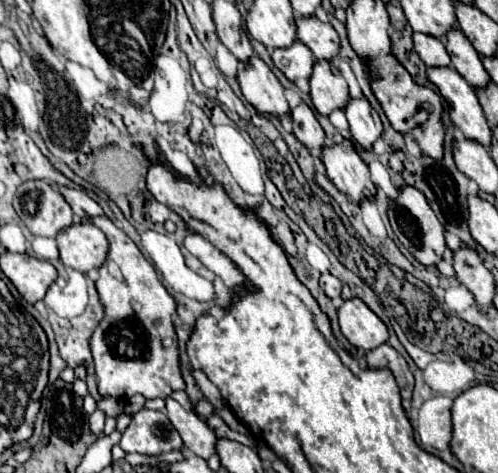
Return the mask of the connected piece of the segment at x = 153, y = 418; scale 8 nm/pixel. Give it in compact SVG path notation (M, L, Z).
M139 410L127 430L121 436L119 446L125 452L139 454L161 454L169 450L181 450L181 436L169 422L169 418L159 410Z

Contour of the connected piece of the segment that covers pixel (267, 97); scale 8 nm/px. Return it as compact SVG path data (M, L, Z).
M251 56L249 62L237 66L237 82L241 92L255 110L263 114L289 116L289 104L283 94L283 86L271 68L259 58Z

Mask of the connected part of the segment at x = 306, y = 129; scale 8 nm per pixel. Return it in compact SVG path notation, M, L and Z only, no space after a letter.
M305 102L291 108L291 122L293 122L293 134L297 136L297 140L303 142L311 152L319 152L323 148L325 132L317 122L313 110Z

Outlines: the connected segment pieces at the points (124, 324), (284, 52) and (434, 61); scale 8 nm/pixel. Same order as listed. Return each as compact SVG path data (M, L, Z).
M93 216L91 220L99 230L103 230L109 240L109 254L99 268L97 280L97 290L105 306L105 318L91 336L91 352L95 360L101 396L115 396L119 400L131 398L133 394L143 394L145 398L167 398L173 390L185 390L185 382L179 370L177 336L173 330L175 300L159 282L151 262L141 254L141 250L121 228L117 228L107 216Z
M295 40L291 46L287 48L275 48L271 52L273 64L291 80L295 82L297 78L309 78L311 76L311 68L313 68L313 54L309 52L309 48L305 48L305 44L301 44L299 40Z
M415 32L413 34L413 44L415 44L415 52L419 54L419 58L427 66L451 66L449 54L447 54L447 50L445 50L445 46L439 38Z

